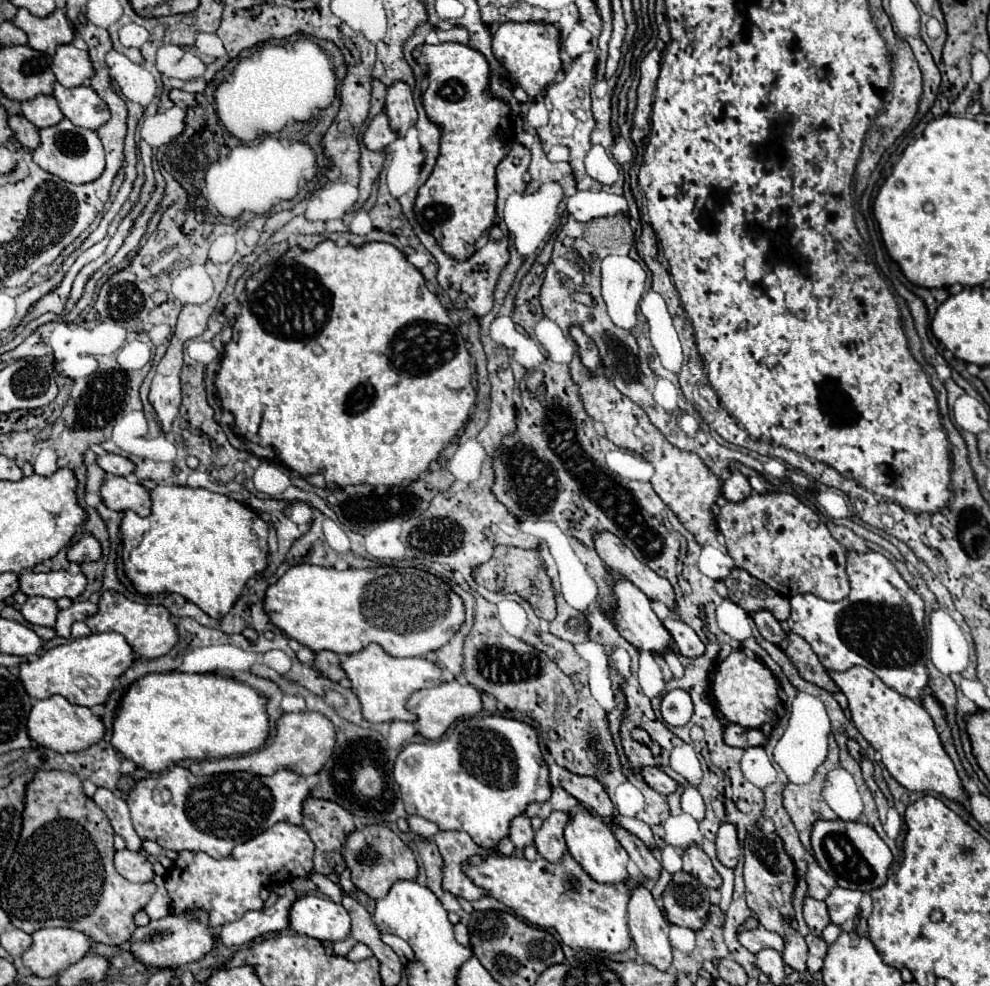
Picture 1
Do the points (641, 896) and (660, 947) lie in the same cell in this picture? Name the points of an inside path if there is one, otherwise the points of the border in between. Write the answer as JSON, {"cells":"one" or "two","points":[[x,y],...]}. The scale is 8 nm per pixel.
{"cells":"one","points":[[650,922]]}

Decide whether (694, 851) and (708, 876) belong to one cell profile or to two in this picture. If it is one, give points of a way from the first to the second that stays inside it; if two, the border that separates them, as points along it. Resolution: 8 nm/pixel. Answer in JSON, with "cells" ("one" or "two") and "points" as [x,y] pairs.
{"cells":"one","points":[[699,865]]}

